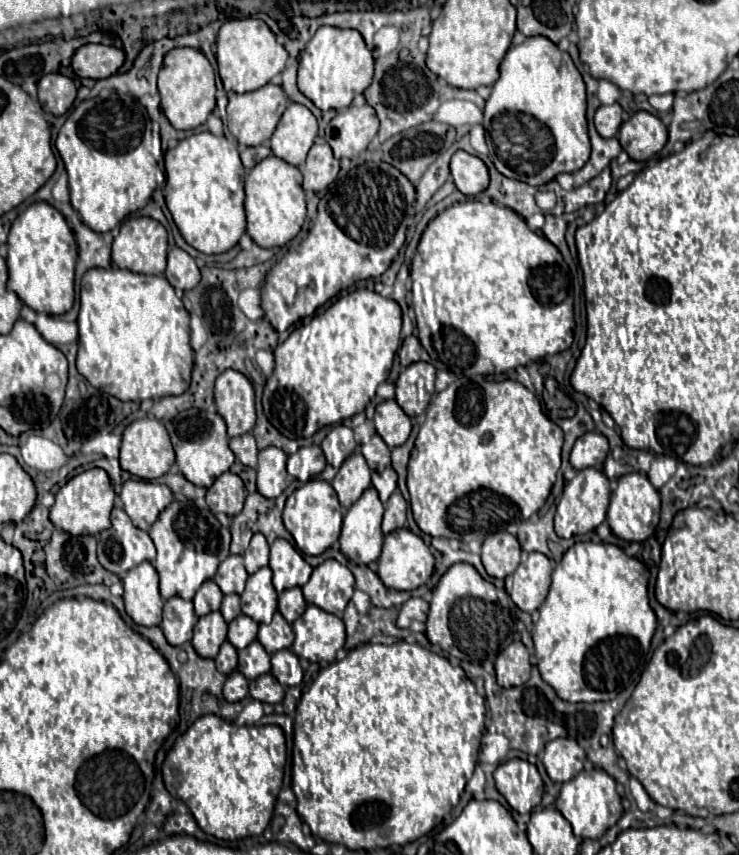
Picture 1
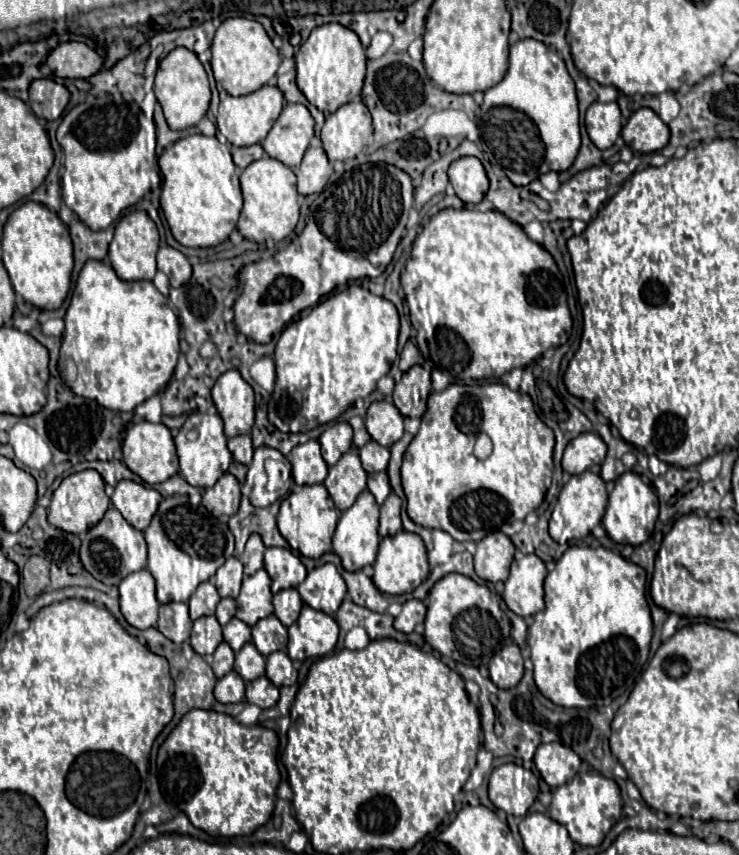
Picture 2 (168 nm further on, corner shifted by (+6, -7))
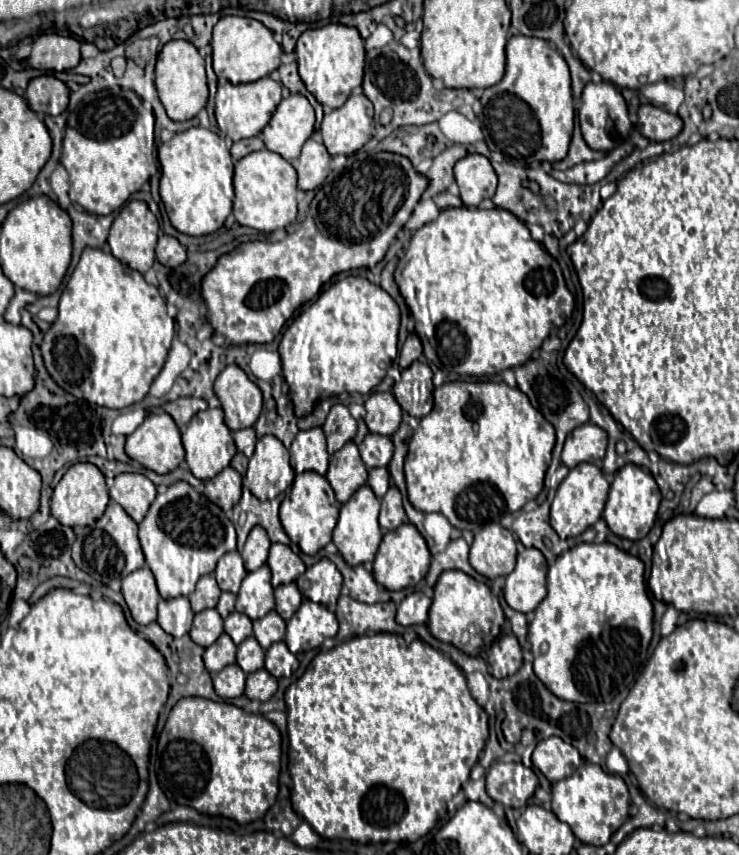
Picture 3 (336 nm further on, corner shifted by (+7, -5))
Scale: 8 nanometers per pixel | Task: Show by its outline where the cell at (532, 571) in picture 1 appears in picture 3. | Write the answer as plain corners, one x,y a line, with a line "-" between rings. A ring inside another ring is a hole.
535,547
521,549
517,553
515,569
507,575
503,589
505,601
511,609
529,613
547,595
547,561

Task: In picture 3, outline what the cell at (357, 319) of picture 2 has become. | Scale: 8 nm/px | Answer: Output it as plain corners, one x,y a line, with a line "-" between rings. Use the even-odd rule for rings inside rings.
361,277
331,283
285,329
279,343
283,377
291,387
297,415
307,415
315,399
341,391
373,391
398,356
399,307
387,291

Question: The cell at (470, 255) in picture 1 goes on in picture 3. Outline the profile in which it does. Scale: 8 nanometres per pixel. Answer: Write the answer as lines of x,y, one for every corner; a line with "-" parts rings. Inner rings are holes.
461,206
441,211
441,215
435,221
423,225
411,237
409,247
405,251
405,257
399,259
399,263
397,263
395,283
397,283
399,293
403,295
407,307
409,307
409,311
413,315
415,331
421,337
423,353
425,353
427,361
431,365
435,365
437,369
445,371
445,373
457,373
457,375
469,375
469,377
495,375
499,371
505,371
505,369
511,369
511,367
517,367
521,363
525,363
527,359
531,359
533,351
537,351
541,347
543,339
553,329
561,327
571,317
571,311
573,311
573,295
569,293
569,289
565,285
565,279
563,279
563,273
561,273
557,261
547,253
547,249
541,243
537,243
531,237
531,233
529,233
529,229
527,229
527,225
523,221
519,221
511,211
505,211
505,209
499,209
499,207
488,210

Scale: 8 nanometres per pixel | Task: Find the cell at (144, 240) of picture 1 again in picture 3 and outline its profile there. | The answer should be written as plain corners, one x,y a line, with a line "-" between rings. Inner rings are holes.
129,201
121,207
119,215
115,217
113,225
111,225
111,233
108,235
107,244
110,247
111,253
127,263
131,269
145,273
147,269
151,269
153,261
155,261
155,245
157,245
159,232
159,223
157,217
149,211
145,201

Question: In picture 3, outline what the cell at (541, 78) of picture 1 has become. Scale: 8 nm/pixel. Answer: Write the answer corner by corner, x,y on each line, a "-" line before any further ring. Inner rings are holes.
513,35
505,47
505,75
481,95
483,125
509,163
539,167
541,161
561,161
573,131
573,97
569,67
545,39

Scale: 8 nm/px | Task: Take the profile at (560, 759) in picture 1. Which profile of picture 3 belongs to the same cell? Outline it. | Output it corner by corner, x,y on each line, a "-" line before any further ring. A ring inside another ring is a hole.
549,737
537,743
533,751
533,765
551,781
557,783
559,779
571,775
575,767
581,765
579,751
565,743
559,737

